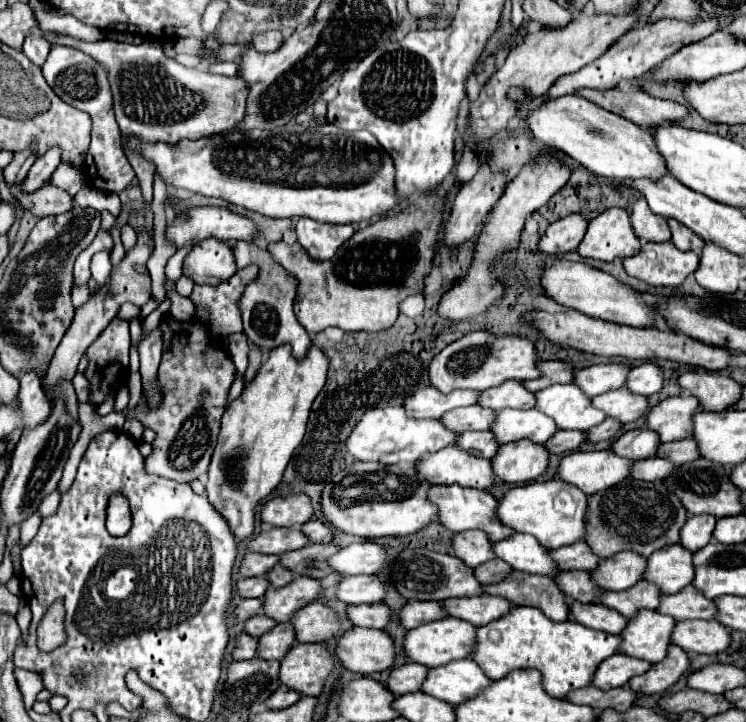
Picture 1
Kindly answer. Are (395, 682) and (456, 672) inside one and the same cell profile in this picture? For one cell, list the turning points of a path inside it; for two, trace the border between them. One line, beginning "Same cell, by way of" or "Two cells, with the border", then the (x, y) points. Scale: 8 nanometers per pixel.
Two cells, with the border (422, 692), (423, 683), (425, 682), (425, 679), (427, 679), (427, 675), (429, 674), (430, 668)

